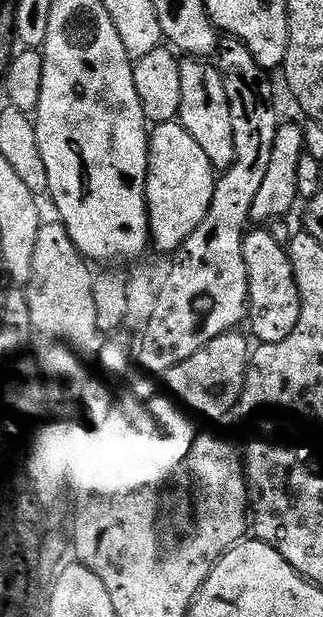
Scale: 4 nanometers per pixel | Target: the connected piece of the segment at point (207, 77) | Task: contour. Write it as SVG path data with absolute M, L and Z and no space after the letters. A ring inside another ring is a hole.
M189 57L182 62L183 101L181 102L179 122L187 129L187 133L191 133L191 137L195 137L195 141L199 141L199 145L203 148L203 153L207 153L213 168L224 169L231 166L235 161L235 129L231 125L231 105L227 101L225 82L220 70L214 64L212 67L209 63L212 62L202 61L197 57Z

